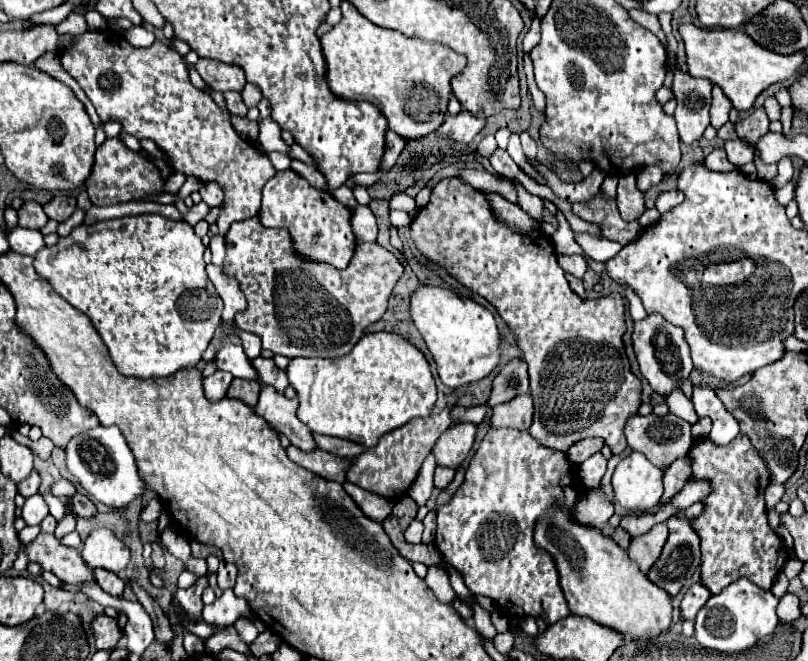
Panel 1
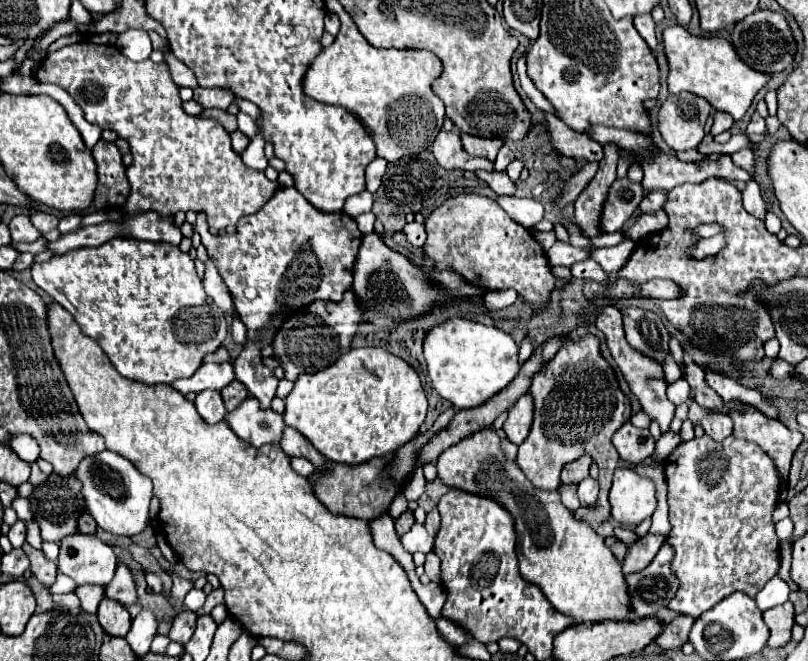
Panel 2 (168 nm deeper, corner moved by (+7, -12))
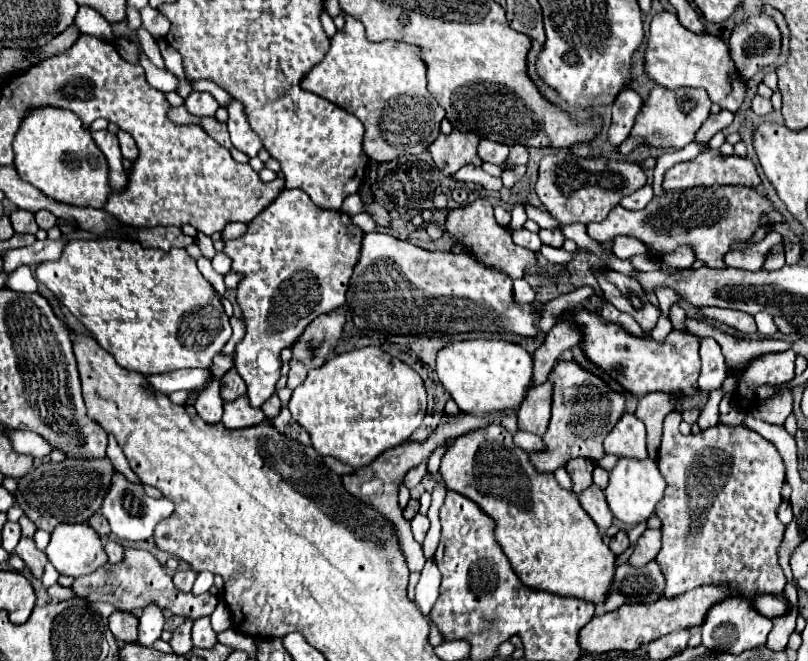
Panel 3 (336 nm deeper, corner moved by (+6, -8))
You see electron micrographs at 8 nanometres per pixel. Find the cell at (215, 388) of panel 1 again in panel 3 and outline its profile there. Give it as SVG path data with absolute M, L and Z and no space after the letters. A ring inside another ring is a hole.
M212 381L210 385L206 385L194 403L198 415L206 421L206 423L218 423L222 419L222 411L224 411L224 401L220 397L220 383Z

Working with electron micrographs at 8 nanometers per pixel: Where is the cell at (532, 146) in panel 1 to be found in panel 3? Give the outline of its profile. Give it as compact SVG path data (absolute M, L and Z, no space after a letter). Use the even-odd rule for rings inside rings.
M515 205L511 210L511 221L509 223L509 227L512 230L520 230L523 228L523 225L527 219L528 218L525 213L524 207L521 205Z

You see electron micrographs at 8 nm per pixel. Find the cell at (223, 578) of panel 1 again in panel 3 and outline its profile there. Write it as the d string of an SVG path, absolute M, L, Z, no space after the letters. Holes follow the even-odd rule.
M126 549L124 559L116 565L104 565L102 569L96 569L96 573L78 577L72 585L72 591L88 601L104 601L112 603L120 611L134 611L134 609L144 609L148 603L156 601L160 609L170 609L174 615L182 617L206 617L212 615L212 611L218 605L216 595L212 593L202 593L202 595L192 595L192 593L182 593L174 587L172 575L158 563L158 559L142 549Z

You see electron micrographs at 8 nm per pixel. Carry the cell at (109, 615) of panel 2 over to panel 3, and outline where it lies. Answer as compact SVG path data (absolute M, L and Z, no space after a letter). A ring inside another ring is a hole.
M114 611L108 617L108 627L120 643L134 643L138 637L138 619L132 613Z

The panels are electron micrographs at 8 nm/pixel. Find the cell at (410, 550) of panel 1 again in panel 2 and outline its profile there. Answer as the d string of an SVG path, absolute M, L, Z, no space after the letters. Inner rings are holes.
M407 509L407 511L405 511L405 513L395 521L395 531L397 531L397 535L401 537L401 535L403 535L403 533L413 525L413 523L415 523L415 519L413 519L413 511Z

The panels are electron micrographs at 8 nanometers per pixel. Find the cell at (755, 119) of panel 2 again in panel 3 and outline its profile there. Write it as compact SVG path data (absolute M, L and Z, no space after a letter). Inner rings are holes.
M756 95L756 97L752 99L752 111L754 111L758 117L768 115L768 113L772 111L772 103L770 103L770 99L764 99L764 97Z

